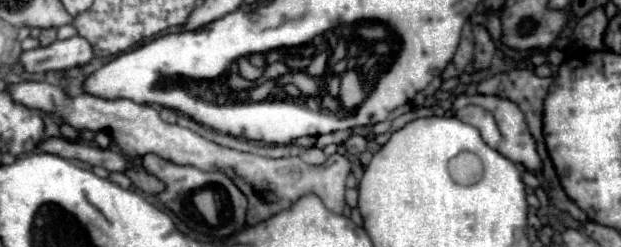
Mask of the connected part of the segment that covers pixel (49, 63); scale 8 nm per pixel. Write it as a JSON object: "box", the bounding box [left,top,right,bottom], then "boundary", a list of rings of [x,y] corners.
{"box":[21,36,95,74],"boundary":[[[73,36],[67,40],[55,40],[49,46],[27,50],[21,54],[21,62],[25,70],[31,74],[85,66],[93,58],[95,58],[95,50],[81,36]]]}

